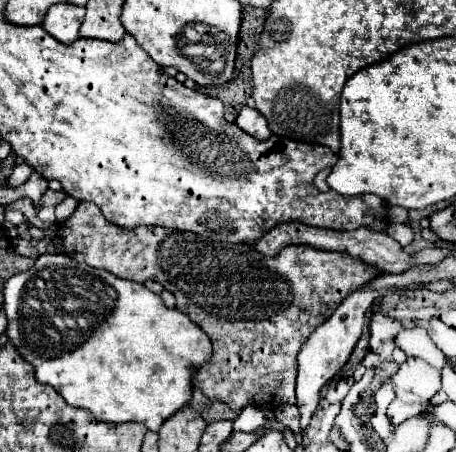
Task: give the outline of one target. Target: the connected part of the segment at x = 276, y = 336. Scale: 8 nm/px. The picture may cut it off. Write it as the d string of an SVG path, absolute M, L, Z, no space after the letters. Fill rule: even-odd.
M89 201L79 203L77 211L59 225L57 235L63 239L63 253L79 263L87 263L89 267L99 267L121 279L139 283L153 279L171 291L175 295L177 309L189 315L213 343L211 359L193 373L193 387L201 389L205 397L229 405L233 411L241 411L247 405L271 411L283 405L295 405L297 353L301 345L311 331L333 315L349 293L359 291L371 279L381 275L377 267L369 267L357 257L311 249L307 245L289 245L277 257L265 257L249 245L217 243L189 231L165 227L137 227L127 231L109 223L95 203Z

